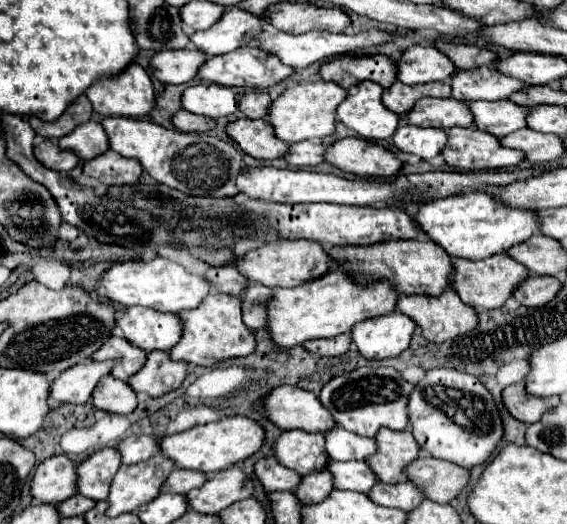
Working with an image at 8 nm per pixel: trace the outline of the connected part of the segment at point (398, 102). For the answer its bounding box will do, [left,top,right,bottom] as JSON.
[382,81,452,115]

